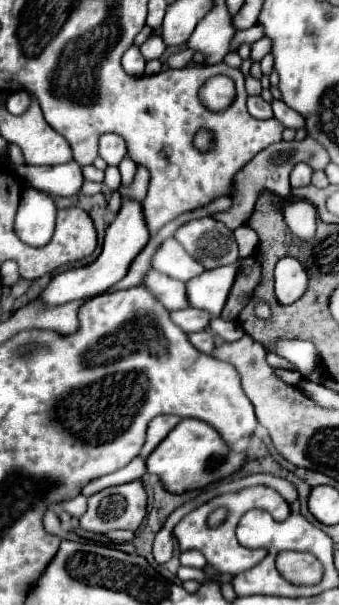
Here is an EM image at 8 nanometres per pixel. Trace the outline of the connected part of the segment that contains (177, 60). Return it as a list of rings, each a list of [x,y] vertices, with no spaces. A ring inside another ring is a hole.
[[[190,50],[176,52],[176,54],[172,54],[172,56],[166,60],[166,64],[168,64],[170,68],[184,68],[184,66],[188,66],[190,62],[192,62],[192,52],[190,52]]]

